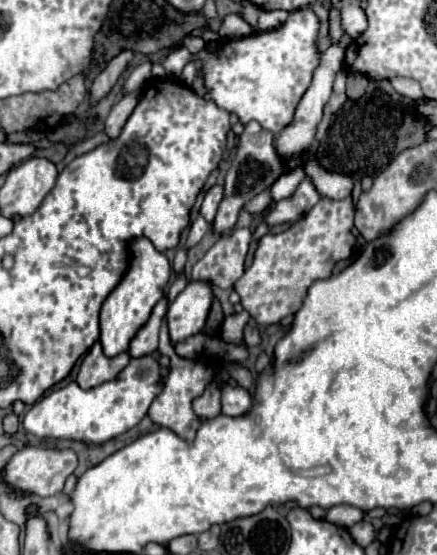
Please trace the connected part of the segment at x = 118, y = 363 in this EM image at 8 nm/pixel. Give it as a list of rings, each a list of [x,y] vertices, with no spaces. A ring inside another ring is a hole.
[[[96,342],[90,348],[90,352],[84,356],[80,370],[78,370],[78,376],[76,376],[76,382],[80,388],[100,386],[100,384],[116,378],[122,372],[122,368],[126,368],[128,362],[130,362],[128,352],[122,352],[114,358],[108,358],[108,356],[104,356],[100,342]]]

